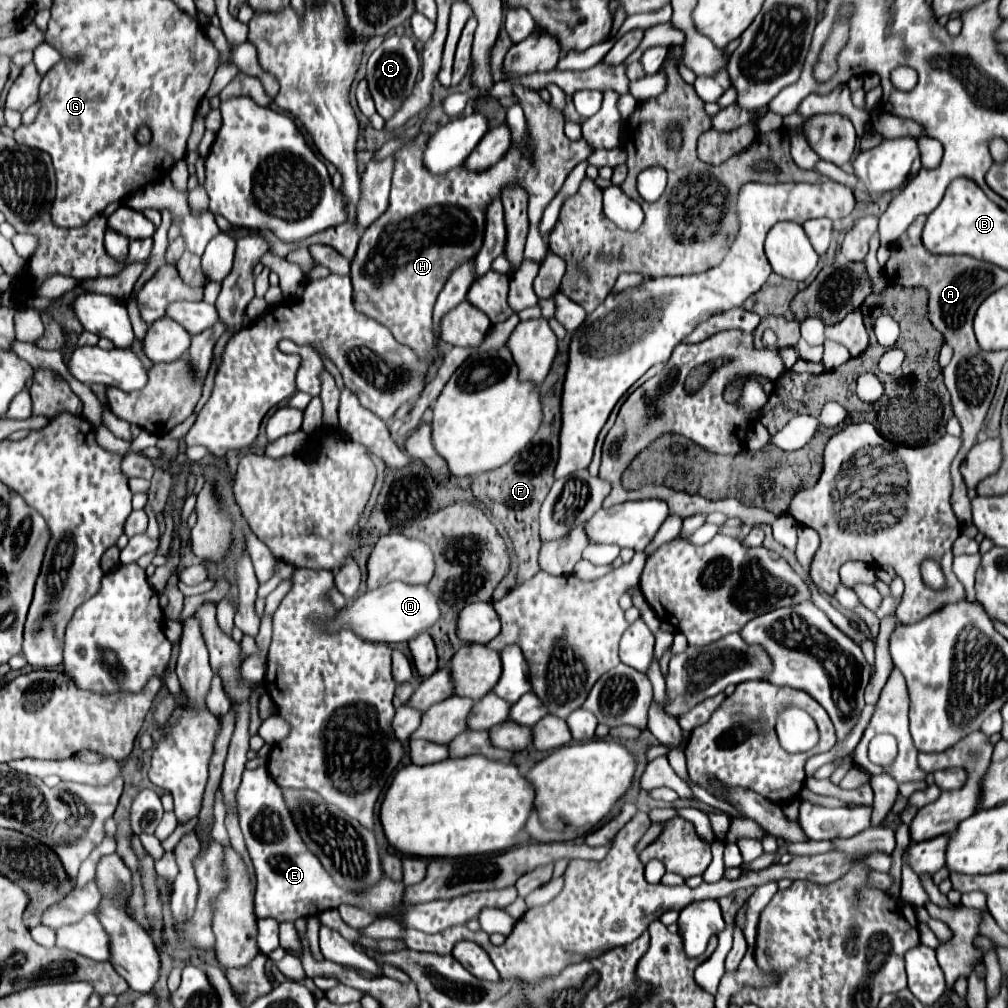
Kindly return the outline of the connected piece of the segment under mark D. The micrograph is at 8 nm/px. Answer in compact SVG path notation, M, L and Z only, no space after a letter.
M395 581L391 585L379 587L375 591L367 591L361 595L353 605L349 605L345 611L337 613L337 619L327 625L327 629L335 631L343 625L347 625L355 635L373 641L373 643L401 643L411 641L419 633L427 631L431 625L435 625L441 619L439 599L427 585L409 585L403 581Z

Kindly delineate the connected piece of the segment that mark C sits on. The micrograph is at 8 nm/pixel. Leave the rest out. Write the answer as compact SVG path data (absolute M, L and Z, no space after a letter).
M393 35L393 37L387 37L375 51L373 55L369 57L367 61L367 75L365 75L365 81L369 85L369 91L371 91L371 97L375 101L375 107L377 107L377 113L387 121L393 117L395 109L399 109L403 97L407 97L407 93L411 93L413 85L415 85L415 79L417 79L417 73L421 69L421 63L419 63L419 55L415 51L415 45L409 37L405 35Z

